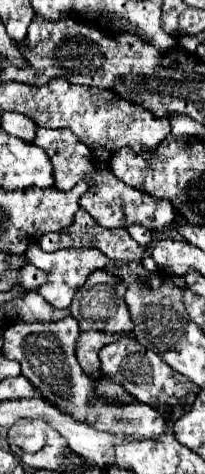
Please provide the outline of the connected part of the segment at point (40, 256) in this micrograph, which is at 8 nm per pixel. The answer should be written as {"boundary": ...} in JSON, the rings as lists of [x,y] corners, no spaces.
{"boundary":[[[38,243],[30,245],[28,251],[25,252],[27,260],[38,269],[42,269],[48,276],[46,285],[42,285],[38,289],[40,295],[44,295],[44,299],[50,301],[52,307],[56,309],[66,309],[70,307],[70,301],[74,297],[74,293],[84,285],[86,277],[94,271],[94,269],[106,269],[108,265],[114,265],[112,259],[104,257],[98,249],[62,249],[62,251],[54,251],[54,253],[46,253],[40,249]]]}

